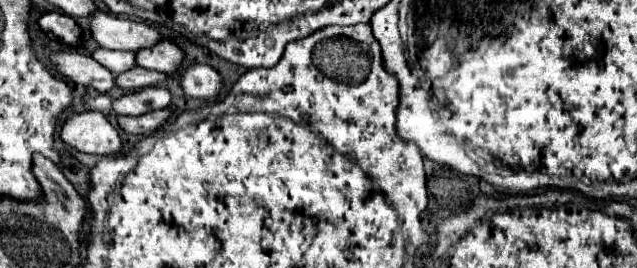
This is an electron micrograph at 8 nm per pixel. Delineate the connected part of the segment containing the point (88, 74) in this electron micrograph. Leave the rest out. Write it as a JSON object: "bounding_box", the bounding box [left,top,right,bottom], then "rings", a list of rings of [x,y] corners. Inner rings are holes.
{"bounding_box":[49,51,115,93],"rings":[[[57,51],[57,53],[49,55],[49,61],[57,73],[67,77],[75,85],[95,87],[101,93],[113,89],[115,75],[109,73],[103,65],[97,65],[97,61],[93,61],[93,57],[89,57],[89,55]]]}

